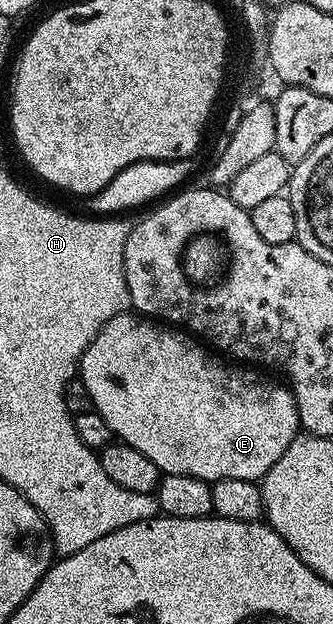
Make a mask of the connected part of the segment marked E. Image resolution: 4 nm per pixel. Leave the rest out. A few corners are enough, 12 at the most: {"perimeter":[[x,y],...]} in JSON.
{"perimeter":[[133,311],[79,381],[162,474],[257,483],[284,384]]}

